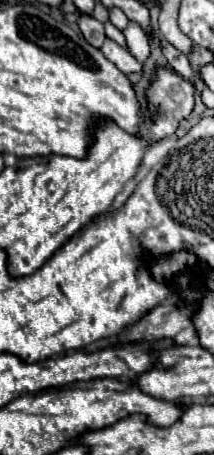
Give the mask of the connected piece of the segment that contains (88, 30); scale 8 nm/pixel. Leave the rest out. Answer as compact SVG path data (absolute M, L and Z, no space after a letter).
M80 16L77 23L80 26L80 32L86 38L86 42L92 44L92 46L96 46L96 48L100 48L102 42L104 42L104 38L106 38L104 36L104 24L98 22L92 16Z

